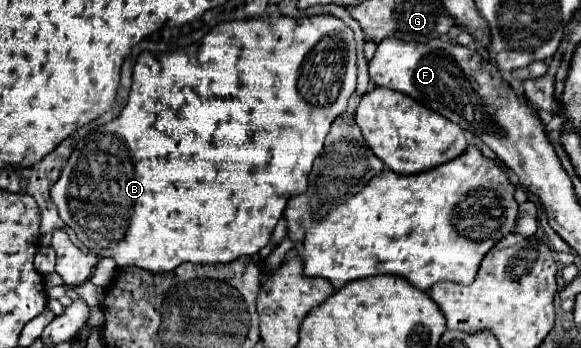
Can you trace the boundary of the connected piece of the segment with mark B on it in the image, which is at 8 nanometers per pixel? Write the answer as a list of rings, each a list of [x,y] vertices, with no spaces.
[[[334,16],[312,18],[252,18],[222,22],[212,28],[206,38],[184,50],[170,54],[144,52],[138,56],[132,76],[132,90],[128,104],[112,122],[98,126],[76,142],[58,182],[52,186],[50,196],[58,206],[60,218],[72,228],[78,240],[98,258],[114,258],[118,266],[138,266],[148,272],[172,272],[182,262],[194,264],[228,264],[240,256],[258,254],[280,220],[290,196],[300,194],[308,186],[308,174],[314,158],[324,146],[324,138],[332,122],[346,110],[346,102],[356,88],[356,42],[352,30]]]

